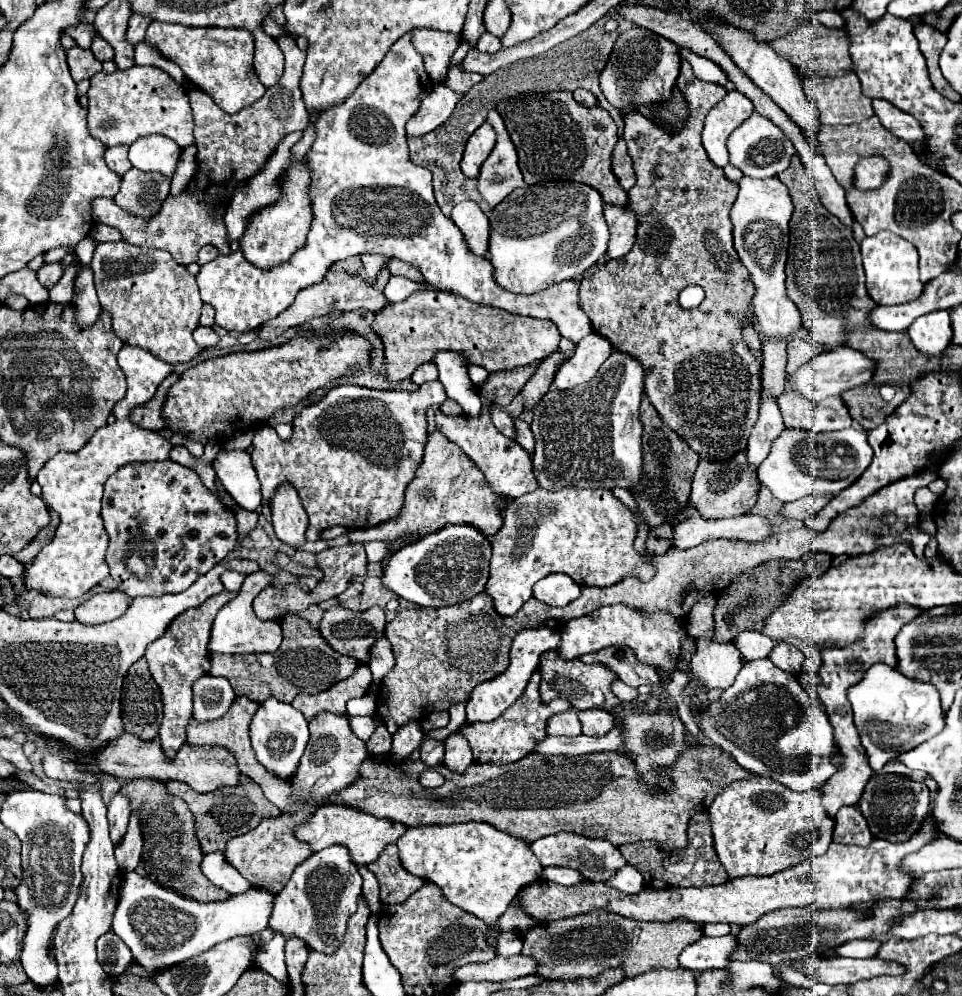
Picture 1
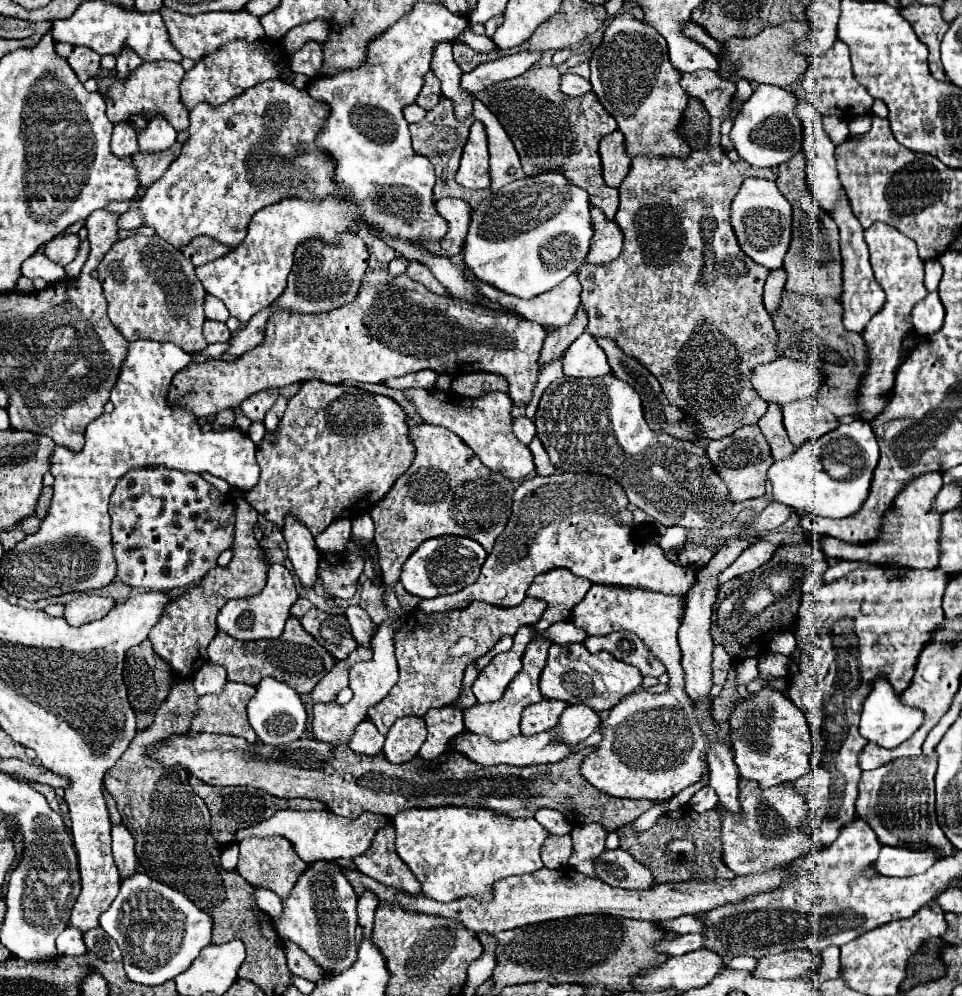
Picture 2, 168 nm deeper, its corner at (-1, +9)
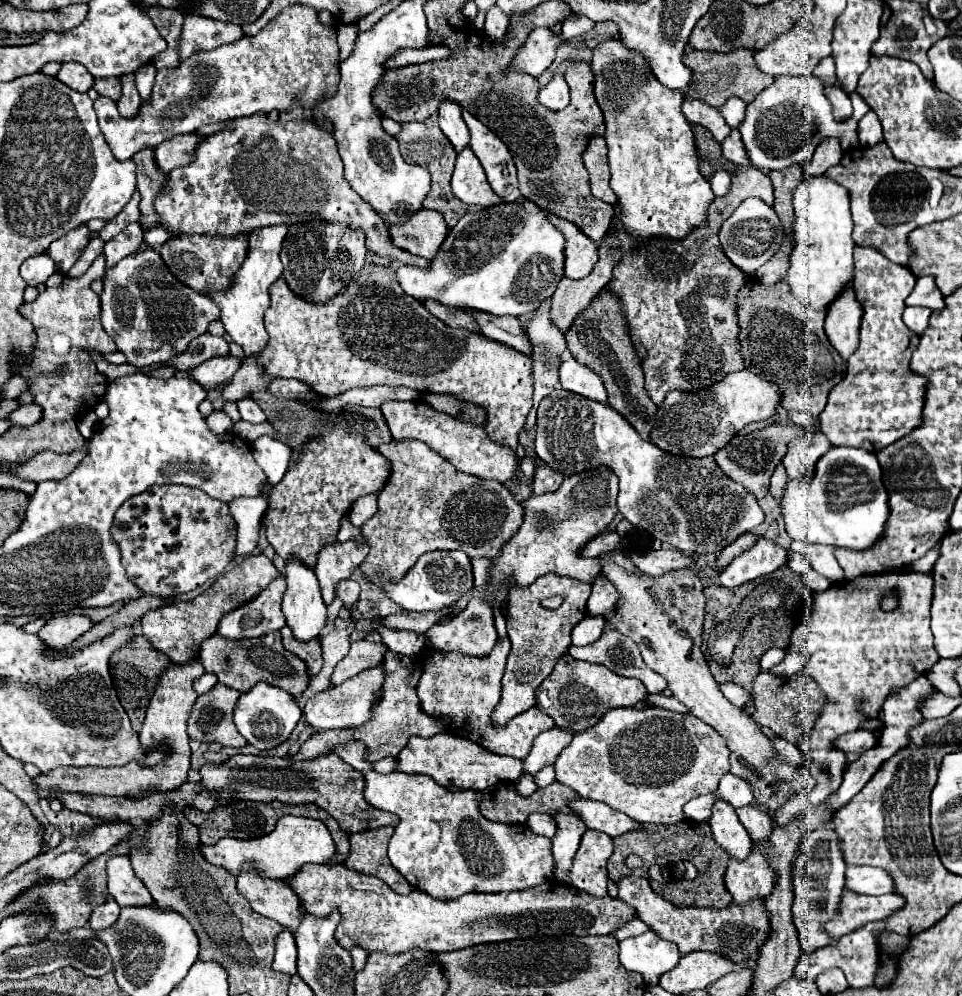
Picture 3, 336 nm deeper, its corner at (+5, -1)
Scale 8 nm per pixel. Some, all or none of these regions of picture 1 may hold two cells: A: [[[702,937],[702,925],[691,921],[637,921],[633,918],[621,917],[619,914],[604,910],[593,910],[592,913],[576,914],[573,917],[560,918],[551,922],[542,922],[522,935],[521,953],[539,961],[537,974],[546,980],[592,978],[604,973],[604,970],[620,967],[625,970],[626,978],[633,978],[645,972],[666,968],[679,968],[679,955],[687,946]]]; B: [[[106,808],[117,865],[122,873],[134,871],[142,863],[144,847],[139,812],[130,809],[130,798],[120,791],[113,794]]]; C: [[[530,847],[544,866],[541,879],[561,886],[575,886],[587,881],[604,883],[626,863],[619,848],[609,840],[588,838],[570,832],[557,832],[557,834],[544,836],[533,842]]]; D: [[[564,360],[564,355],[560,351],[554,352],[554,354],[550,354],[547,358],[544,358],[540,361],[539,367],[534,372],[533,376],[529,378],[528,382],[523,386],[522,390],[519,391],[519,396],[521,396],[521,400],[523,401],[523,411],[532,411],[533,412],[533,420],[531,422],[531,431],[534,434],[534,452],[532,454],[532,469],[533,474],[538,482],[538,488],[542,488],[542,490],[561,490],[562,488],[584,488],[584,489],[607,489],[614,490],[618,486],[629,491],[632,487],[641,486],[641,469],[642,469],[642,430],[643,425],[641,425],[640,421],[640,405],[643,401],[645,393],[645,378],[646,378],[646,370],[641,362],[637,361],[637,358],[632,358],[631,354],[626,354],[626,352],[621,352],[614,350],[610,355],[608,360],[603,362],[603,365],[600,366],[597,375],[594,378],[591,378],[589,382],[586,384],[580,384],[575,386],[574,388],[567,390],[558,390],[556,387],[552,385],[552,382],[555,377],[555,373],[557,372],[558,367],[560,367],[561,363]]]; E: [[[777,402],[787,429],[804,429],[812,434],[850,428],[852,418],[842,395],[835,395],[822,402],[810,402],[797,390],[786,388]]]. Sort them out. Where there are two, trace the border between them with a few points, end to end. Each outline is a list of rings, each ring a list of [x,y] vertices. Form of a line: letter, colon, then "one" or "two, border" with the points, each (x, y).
A: one
B: two, border (133, 812), (128, 819), (123, 836), (115, 845)
C: two, border (544, 867), (546, 865), (572, 867), (577, 869), (588, 880)
D: two, border (552, 385), (532, 408), (532, 411)
E: one

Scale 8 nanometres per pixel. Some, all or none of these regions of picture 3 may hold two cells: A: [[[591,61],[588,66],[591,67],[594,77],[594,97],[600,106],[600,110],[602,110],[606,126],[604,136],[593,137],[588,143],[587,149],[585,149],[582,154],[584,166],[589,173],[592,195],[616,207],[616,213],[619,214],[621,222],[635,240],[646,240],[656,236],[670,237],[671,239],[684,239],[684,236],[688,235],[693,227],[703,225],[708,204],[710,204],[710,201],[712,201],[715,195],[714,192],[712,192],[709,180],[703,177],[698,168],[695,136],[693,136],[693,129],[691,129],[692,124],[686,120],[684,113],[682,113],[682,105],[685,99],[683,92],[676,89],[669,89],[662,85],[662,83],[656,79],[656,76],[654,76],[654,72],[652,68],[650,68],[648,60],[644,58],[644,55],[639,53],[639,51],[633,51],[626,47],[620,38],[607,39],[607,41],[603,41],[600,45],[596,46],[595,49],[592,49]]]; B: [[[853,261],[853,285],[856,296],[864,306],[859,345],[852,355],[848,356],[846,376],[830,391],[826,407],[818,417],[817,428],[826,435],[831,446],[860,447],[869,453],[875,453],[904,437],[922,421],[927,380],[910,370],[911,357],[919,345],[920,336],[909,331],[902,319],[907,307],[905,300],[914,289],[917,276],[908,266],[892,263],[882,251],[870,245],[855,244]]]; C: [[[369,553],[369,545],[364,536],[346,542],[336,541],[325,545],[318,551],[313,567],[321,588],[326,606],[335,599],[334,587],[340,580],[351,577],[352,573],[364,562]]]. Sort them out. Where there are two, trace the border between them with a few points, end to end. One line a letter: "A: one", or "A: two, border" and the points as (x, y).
A: two, border (603, 136), (607, 148), (609, 184), (617, 197), (616, 206)
B: one
C: one

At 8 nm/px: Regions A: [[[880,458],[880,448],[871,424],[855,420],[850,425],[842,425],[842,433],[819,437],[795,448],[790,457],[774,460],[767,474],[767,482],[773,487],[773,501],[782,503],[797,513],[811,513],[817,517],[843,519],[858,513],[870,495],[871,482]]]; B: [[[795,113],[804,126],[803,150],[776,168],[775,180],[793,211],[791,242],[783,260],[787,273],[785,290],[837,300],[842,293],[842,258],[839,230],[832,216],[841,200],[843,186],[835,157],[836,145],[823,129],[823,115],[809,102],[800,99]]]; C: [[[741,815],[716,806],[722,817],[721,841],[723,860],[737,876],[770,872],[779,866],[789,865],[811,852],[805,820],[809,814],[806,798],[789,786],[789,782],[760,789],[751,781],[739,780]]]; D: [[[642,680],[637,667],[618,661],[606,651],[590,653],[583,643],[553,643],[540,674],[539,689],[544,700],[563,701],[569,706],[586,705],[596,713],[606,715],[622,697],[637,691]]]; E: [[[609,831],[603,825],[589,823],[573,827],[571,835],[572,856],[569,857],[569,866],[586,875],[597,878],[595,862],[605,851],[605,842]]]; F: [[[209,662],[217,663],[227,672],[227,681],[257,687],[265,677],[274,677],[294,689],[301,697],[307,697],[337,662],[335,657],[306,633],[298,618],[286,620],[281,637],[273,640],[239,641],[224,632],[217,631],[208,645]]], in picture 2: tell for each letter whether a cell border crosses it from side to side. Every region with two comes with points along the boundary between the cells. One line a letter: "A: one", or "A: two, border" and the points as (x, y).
A: one
B: two, border (802, 151), (806, 156), (805, 183), (810, 196), (831, 217)
C: one
D: one
E: one
F: one

